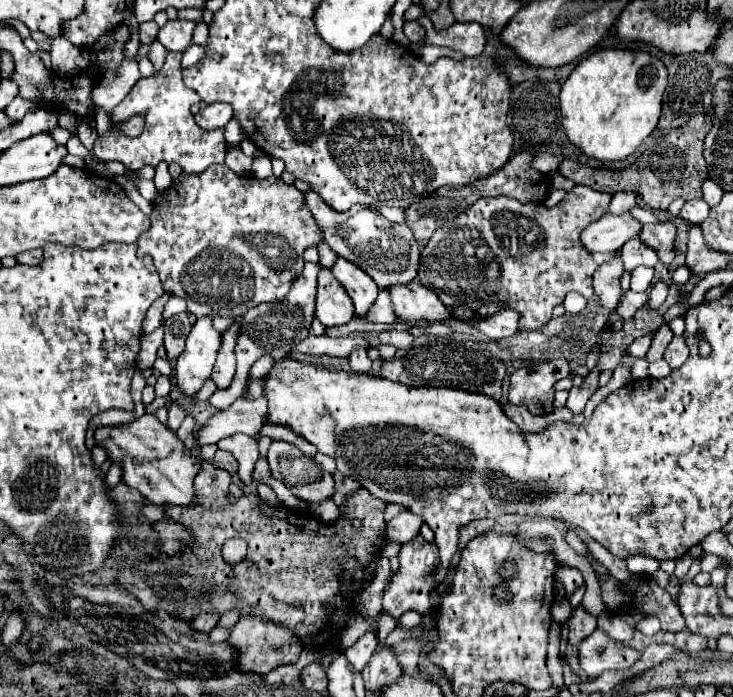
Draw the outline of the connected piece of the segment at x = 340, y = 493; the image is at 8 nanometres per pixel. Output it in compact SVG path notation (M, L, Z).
M335 472L335 474L333 474L333 482L335 482L333 500L335 500L335 504L337 504L337 506L345 502L345 496L347 496L349 492L353 492L355 488L359 488L359 482L349 480L349 478L347 478L347 476L343 476L341 472Z

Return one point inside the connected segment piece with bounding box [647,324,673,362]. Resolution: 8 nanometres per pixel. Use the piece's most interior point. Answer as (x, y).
(663, 336)

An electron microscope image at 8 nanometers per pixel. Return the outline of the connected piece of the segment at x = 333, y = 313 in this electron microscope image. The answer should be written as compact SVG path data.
M323 268L319 272L319 290L317 290L317 312L315 316L323 326L347 324L355 316L355 308L343 286L331 276L331 270Z

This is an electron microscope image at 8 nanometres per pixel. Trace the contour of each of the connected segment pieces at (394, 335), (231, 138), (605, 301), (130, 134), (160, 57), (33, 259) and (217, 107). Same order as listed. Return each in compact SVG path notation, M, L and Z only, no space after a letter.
M381 332L379 334L379 344L391 344L395 348L409 348L409 344L413 342L413 334L407 332Z
M233 118L233 120L225 126L225 140L227 140L227 144L239 144L243 138L245 138L243 126L239 124L237 118Z
M621 250L615 252L611 262L601 264L593 274L593 288L599 298L599 304L613 310L621 298L621 274L623 274L623 260Z
M133 114L127 120L123 120L123 124L119 124L119 132L127 138L137 138L143 132L143 124L145 124L145 116Z
M157 40L151 44L151 48L149 48L149 52L147 52L147 56L151 58L151 62L155 64L155 68L159 70L161 66L163 66L163 60L165 60L165 56L167 56L168 50L165 50Z
M35 250L35 252L23 252L15 258L19 264L27 264L27 266L39 266L43 262L43 252Z
M225 102L207 104L205 108L201 108L201 110L195 114L197 124L199 124L201 128L207 128L207 130L223 128L231 118L233 118L233 108L231 108L231 104L225 104Z

